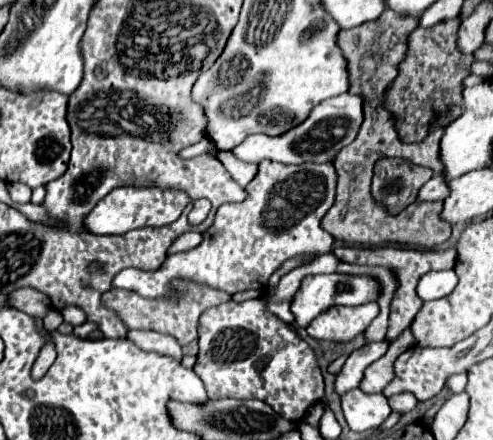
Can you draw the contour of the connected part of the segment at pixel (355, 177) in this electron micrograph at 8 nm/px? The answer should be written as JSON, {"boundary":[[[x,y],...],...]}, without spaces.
{"boundary":[[[368,21],[360,27],[340,31],[338,39],[336,39],[338,47],[342,49],[344,59],[348,61],[348,79],[350,79],[348,93],[360,95],[364,101],[364,123],[362,123],[354,143],[344,147],[334,159],[334,167],[336,167],[336,175],[338,175],[338,193],[336,193],[334,205],[330,207],[330,211],[322,219],[322,227],[336,241],[340,241],[344,245],[384,247],[390,243],[390,245],[432,249],[450,237],[450,225],[440,219],[442,203],[436,203],[436,207],[408,207],[394,217],[394,215],[388,215],[384,209],[378,209],[378,205],[370,197],[372,169],[378,159],[402,157],[410,163],[430,167],[432,171],[434,171],[434,161],[438,163],[438,145],[436,143],[414,143],[414,145],[400,143],[398,133],[394,129],[394,121],[382,109],[384,85],[374,85],[372,79],[360,79],[360,57],[372,45],[376,35],[378,35],[378,21]]]}

